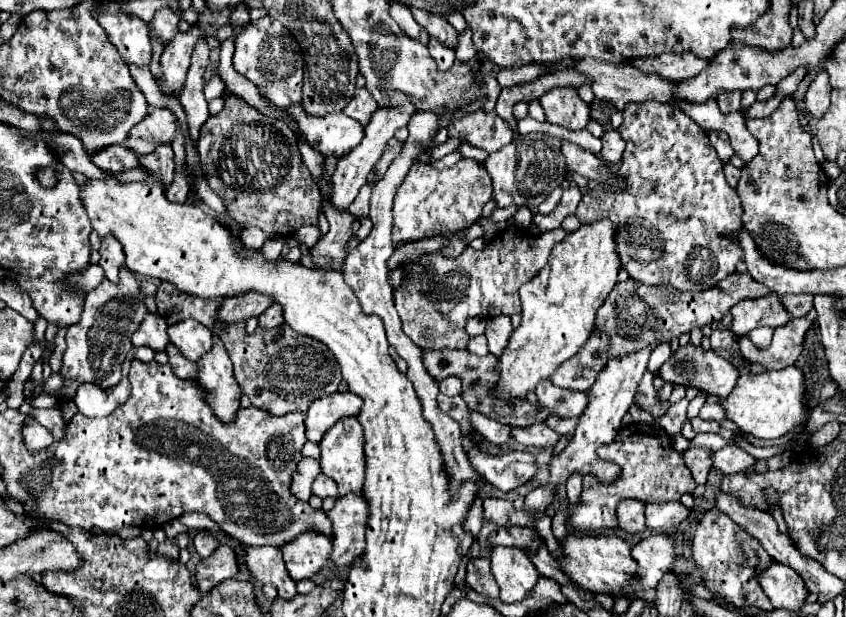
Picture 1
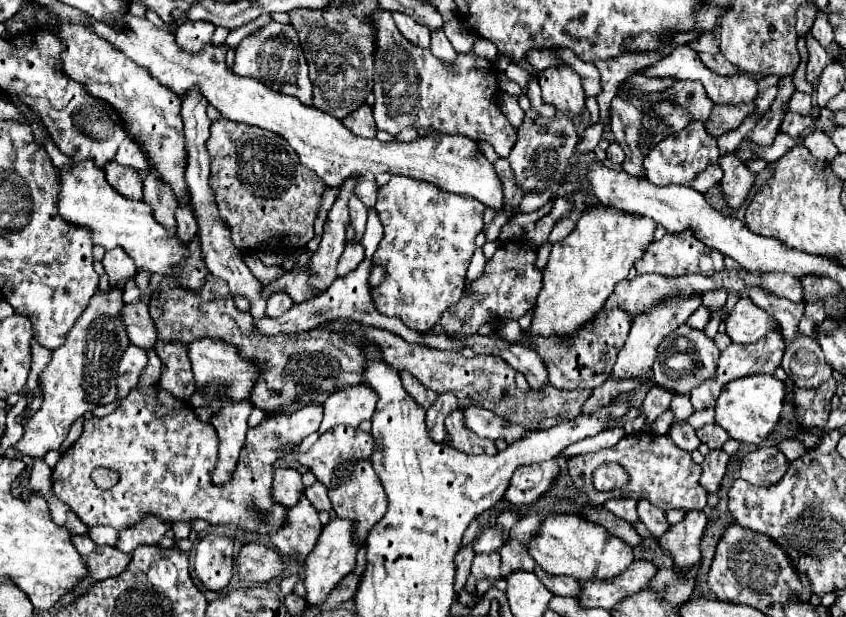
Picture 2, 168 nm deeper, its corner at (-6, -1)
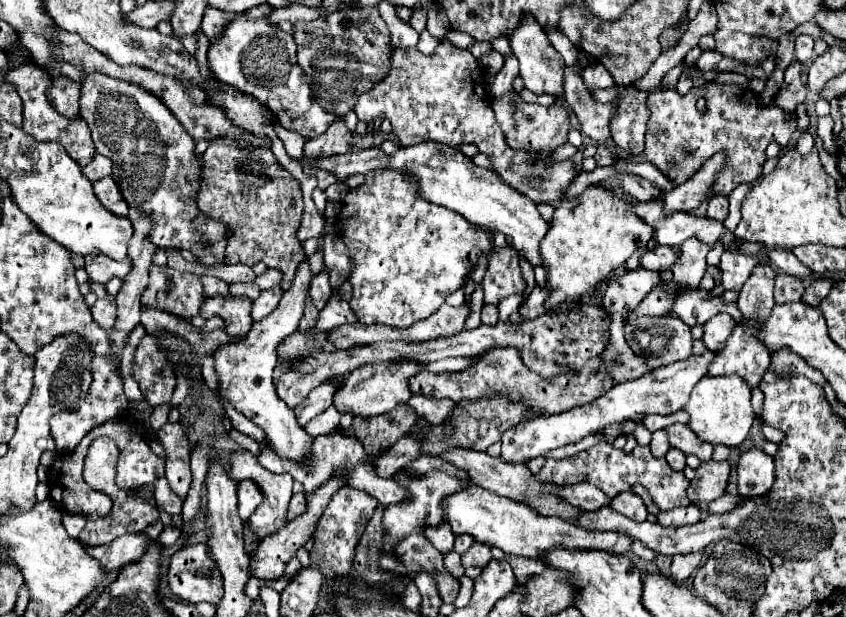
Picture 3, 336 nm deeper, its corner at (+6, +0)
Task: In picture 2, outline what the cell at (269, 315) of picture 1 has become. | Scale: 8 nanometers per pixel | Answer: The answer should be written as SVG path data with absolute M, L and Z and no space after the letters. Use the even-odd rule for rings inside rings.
M275 293L271 295L271 299L267 301L267 315L269 317L281 317L289 307L293 305L291 297L285 293Z

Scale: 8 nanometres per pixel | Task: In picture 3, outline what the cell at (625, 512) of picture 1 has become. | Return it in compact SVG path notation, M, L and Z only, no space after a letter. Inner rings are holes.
M587 482L563 484L563 486L557 488L557 494L555 496L563 498L571 506L581 508L585 512L591 512L591 510L599 510L603 506L609 506L609 498L599 488L595 488L593 484L587 484Z

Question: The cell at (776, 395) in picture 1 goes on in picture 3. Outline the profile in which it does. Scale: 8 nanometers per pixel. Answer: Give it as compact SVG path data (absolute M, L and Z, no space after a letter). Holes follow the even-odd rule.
M705 376L691 392L689 402L681 408L689 414L689 428L701 438L703 442L709 442L713 446L739 446L755 420L753 408L751 408L751 390L743 378L737 376Z

